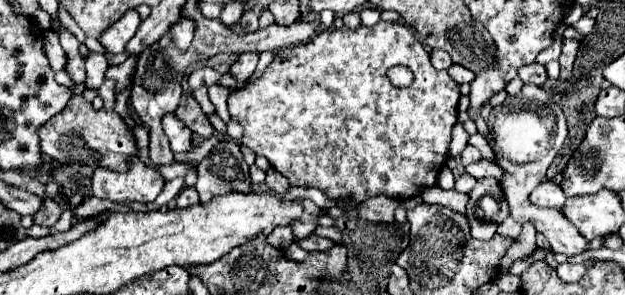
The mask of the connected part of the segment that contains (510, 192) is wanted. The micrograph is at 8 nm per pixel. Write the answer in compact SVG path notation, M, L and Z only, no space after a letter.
M523 85L523 89L517 93L517 97L507 95L507 99L493 107L489 119L489 145L495 151L495 163L503 169L503 177L499 179L499 187L509 203L511 217L517 223L533 223L535 231L545 235L551 249L555 253L565 255L579 255L587 251L587 239L567 223L567 219L557 209L541 209L531 205L527 199L527 183L541 183L545 179L545 173L549 165L553 163L555 155L561 151L563 141L567 137L567 123L561 107L553 101L553 97L537 87L537 85Z

